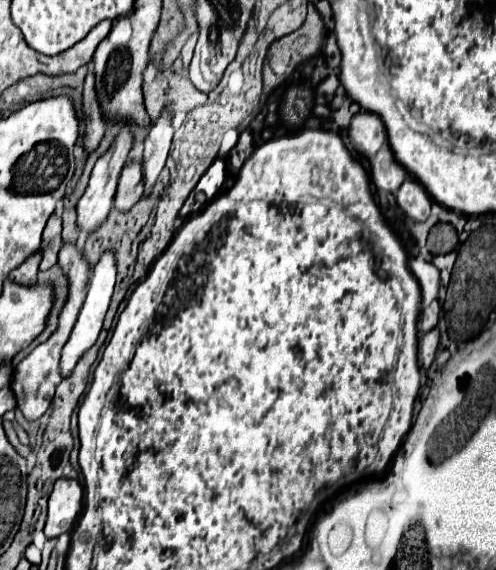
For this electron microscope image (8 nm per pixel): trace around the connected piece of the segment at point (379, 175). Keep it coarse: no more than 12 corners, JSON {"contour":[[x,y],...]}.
{"contour":[[388,143],[372,157],[378,191],[396,193],[408,179]]}

